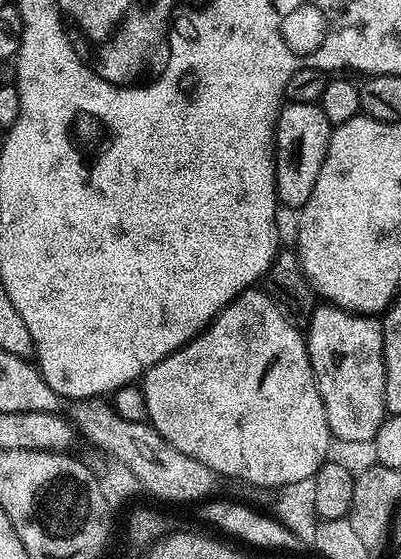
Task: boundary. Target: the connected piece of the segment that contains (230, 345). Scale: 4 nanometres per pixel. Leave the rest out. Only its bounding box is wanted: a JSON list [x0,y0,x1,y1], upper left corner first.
[140,287,331,490]

